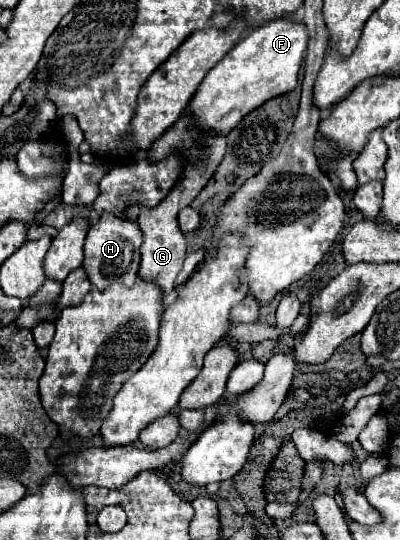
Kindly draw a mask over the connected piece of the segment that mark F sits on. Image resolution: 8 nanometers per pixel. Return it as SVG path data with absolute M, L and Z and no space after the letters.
M285 16L269 20L263 26L247 32L231 48L231 52L215 68L211 68L207 72L197 94L193 96L193 100L187 106L187 114L195 114L195 122L203 130L215 130L219 134L229 134L243 120L243 116L249 114L251 110L255 110L257 106L261 106L261 102L267 102L279 94L291 92L297 86L297 76L299 76L299 68L307 54L307 44L309 44L307 26L303 22L291 22Z

